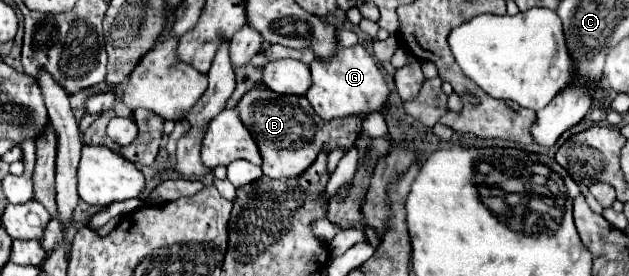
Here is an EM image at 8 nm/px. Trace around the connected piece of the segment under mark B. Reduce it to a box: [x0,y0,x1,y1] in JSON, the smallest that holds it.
[238,89,360,179]

